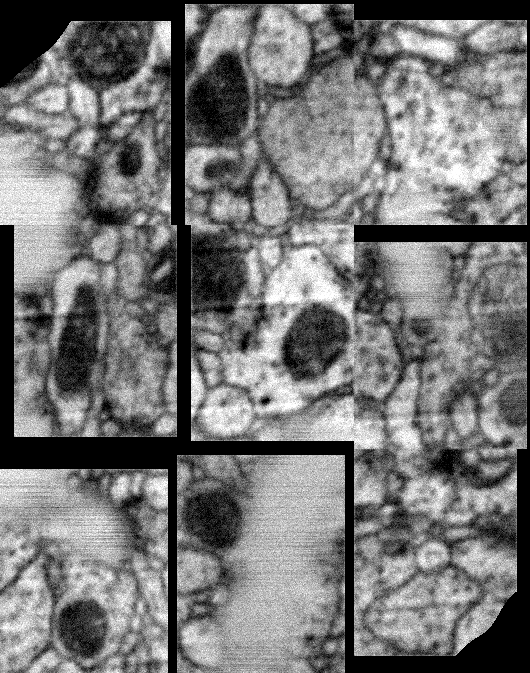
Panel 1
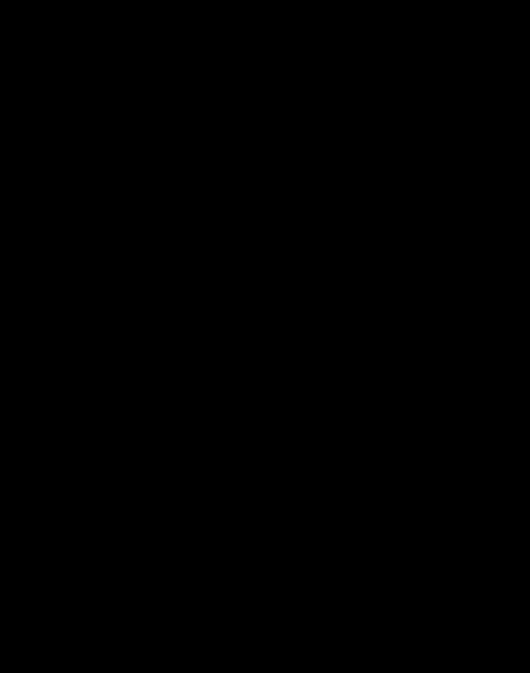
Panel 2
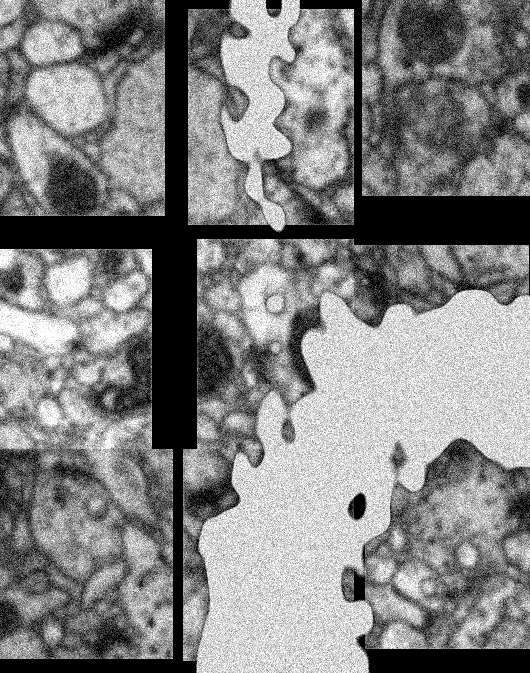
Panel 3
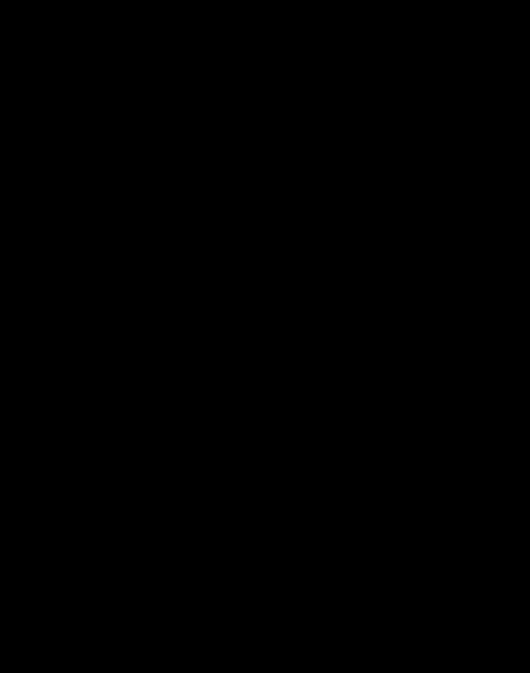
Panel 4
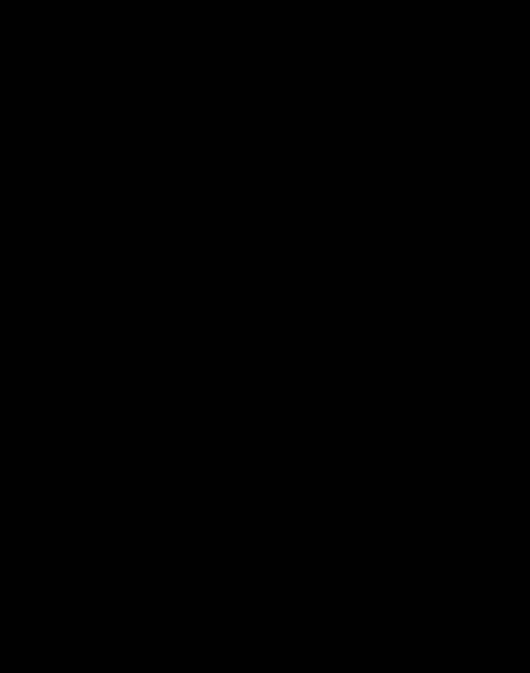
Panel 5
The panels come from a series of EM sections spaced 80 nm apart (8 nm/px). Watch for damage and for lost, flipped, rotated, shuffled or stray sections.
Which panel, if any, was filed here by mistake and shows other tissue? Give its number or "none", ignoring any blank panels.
none

